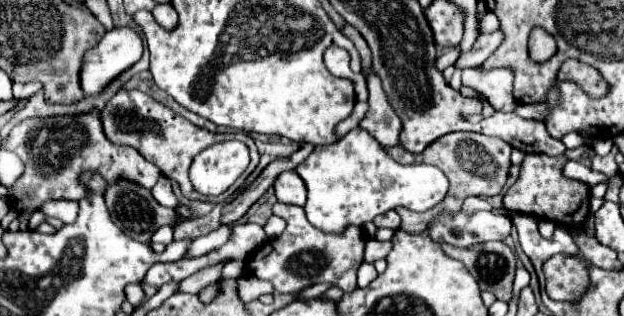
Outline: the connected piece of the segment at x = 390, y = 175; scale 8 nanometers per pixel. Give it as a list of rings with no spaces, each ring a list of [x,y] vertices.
[[[353,128],[333,146],[315,146],[309,158],[301,162],[301,178],[309,192],[307,220],[327,234],[343,234],[347,226],[363,226],[397,206],[425,212],[439,204],[449,188],[445,174],[437,166],[397,164],[363,128]]]

